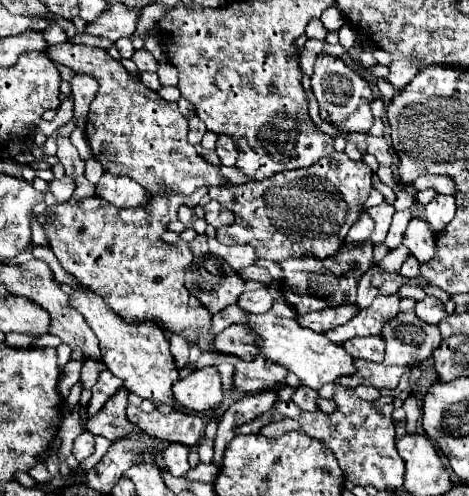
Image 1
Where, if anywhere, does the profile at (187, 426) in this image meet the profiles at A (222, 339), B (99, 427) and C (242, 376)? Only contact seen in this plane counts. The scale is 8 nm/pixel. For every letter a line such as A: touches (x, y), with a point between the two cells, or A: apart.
A: apart
B: touches (126, 416)
C: apart

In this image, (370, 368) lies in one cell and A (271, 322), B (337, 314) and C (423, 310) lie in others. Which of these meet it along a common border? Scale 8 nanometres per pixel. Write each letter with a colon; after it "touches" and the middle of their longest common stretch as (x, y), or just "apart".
A: touches (349, 375)
B: apart
C: apart

